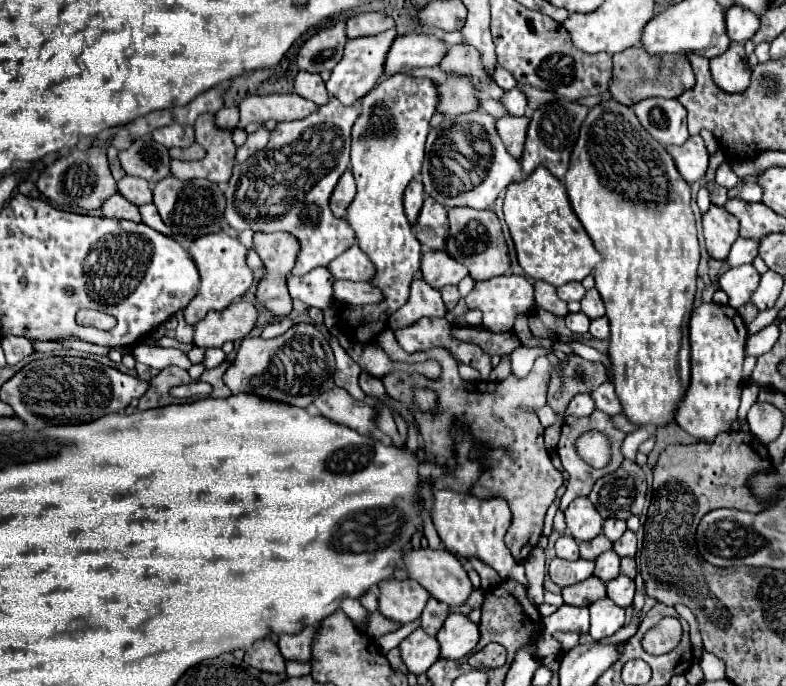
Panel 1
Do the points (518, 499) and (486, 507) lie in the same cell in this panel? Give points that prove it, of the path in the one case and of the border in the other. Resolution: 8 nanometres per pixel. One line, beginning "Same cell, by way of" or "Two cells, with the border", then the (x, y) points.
Two cells, with the border (470, 493), (478, 498), (502, 496), (507, 499), (512, 512), (512, 522), (504, 537), (505, 546), (511, 551), (513, 558), (517, 562), (523, 563)

